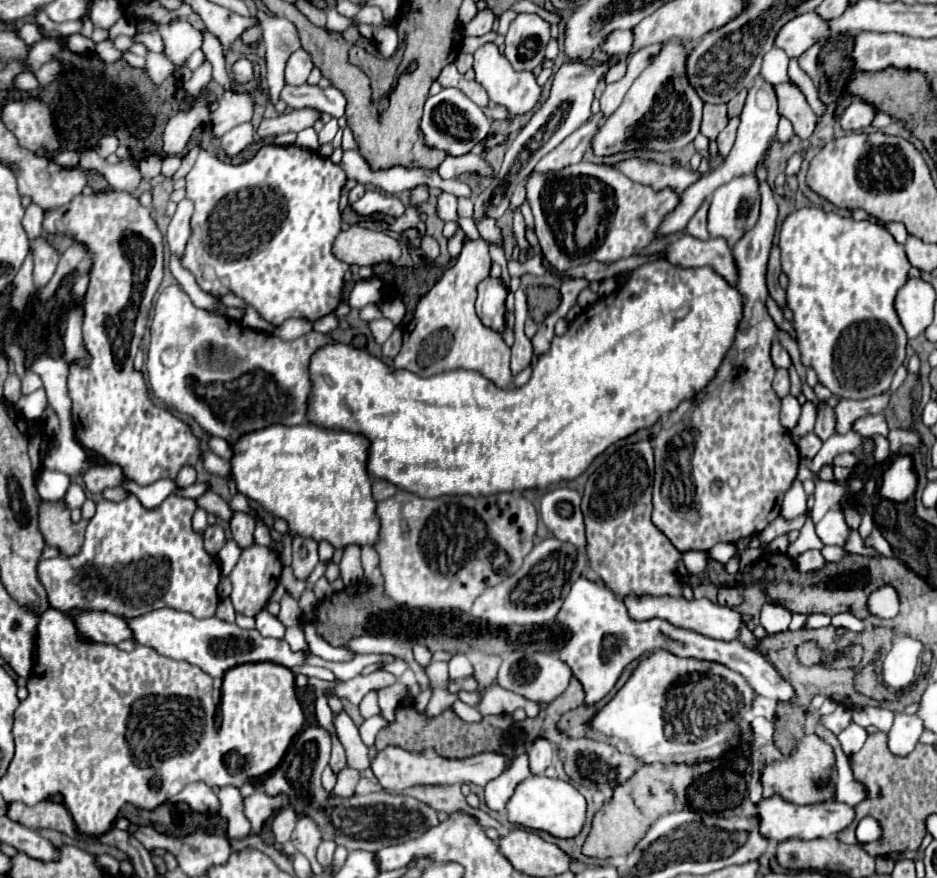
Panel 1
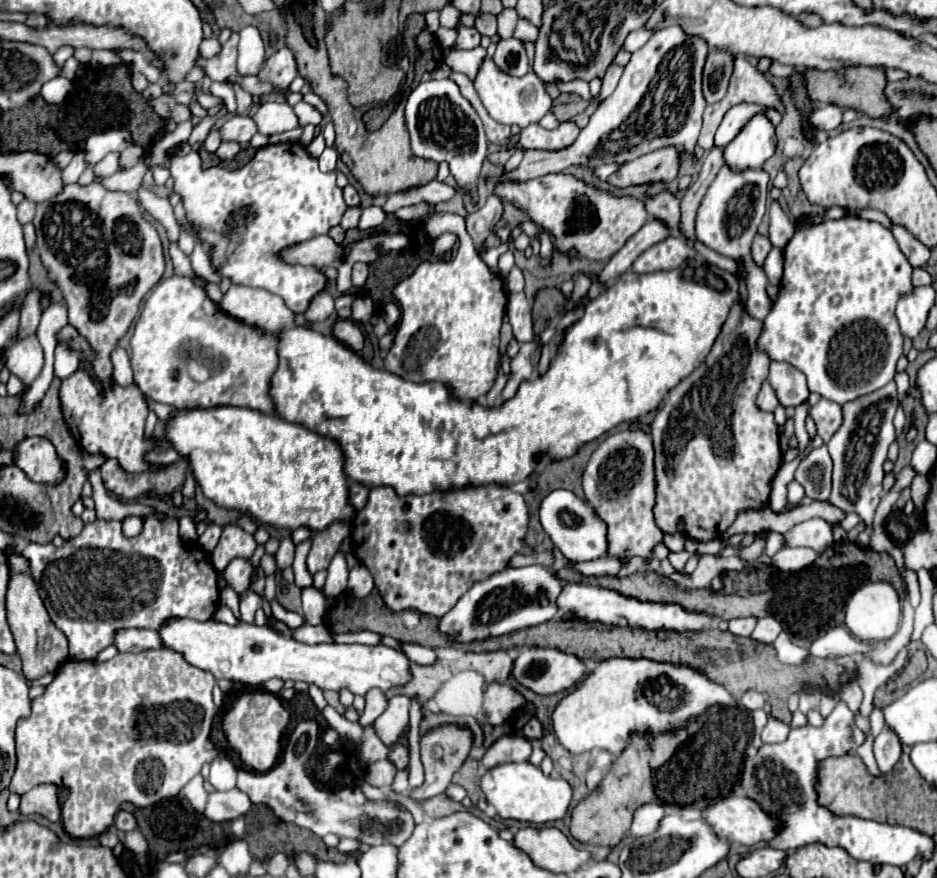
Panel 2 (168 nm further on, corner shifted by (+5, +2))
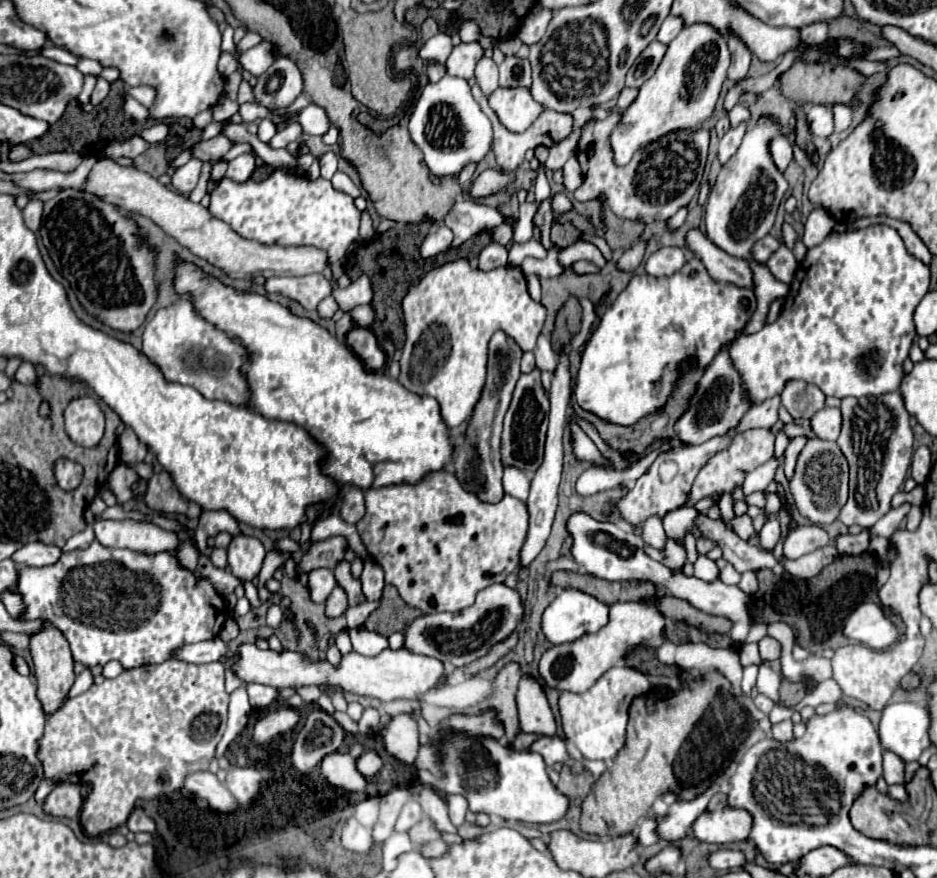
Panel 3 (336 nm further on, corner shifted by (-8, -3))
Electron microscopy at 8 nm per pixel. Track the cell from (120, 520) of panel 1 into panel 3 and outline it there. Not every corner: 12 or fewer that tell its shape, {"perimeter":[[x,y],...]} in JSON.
{"perimeter":[[173,554],[19,570],[23,622],[125,668],[211,640],[227,604]]}

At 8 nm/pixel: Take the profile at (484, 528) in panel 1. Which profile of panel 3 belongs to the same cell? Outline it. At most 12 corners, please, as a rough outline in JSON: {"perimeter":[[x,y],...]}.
{"perimeter":[[443,470],[365,490],[401,598],[459,612],[519,570],[527,502]]}

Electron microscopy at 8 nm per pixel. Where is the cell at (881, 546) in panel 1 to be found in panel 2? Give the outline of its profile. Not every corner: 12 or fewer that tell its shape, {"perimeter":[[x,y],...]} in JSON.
{"perimeter":[[894,381],[842,405],[830,503],[868,525],[896,439]]}

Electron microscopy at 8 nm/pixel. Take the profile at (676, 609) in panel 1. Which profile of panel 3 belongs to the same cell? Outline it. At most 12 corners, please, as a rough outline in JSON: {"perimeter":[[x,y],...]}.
{"perimeter":[[565,588],[543,612],[551,644],[597,634],[609,606]]}

